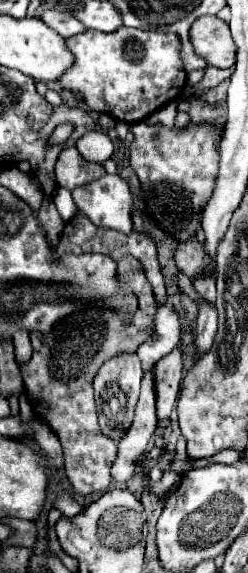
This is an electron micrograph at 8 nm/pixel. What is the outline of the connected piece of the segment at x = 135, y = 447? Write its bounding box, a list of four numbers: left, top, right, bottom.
[111,371,157,483]

